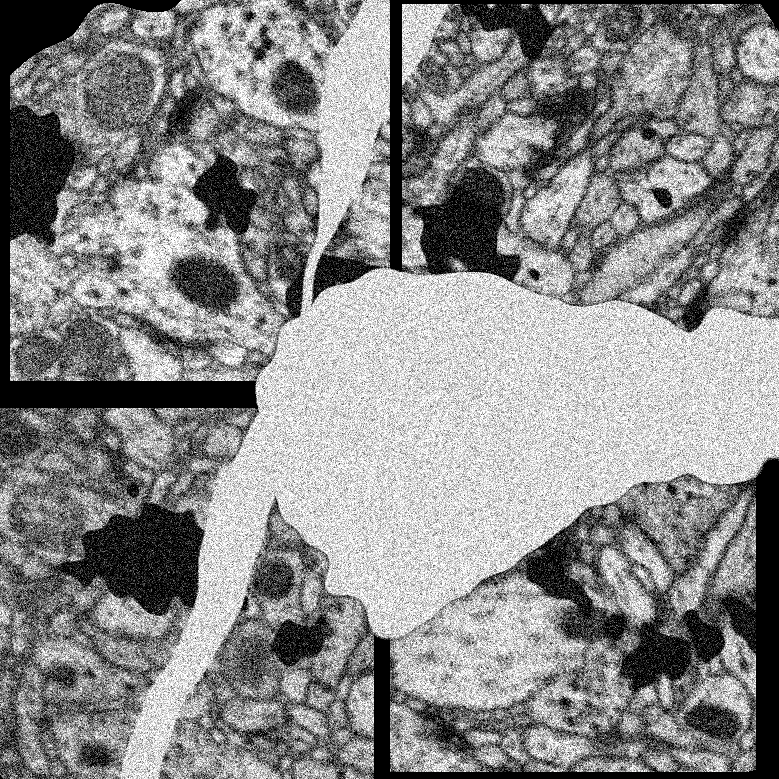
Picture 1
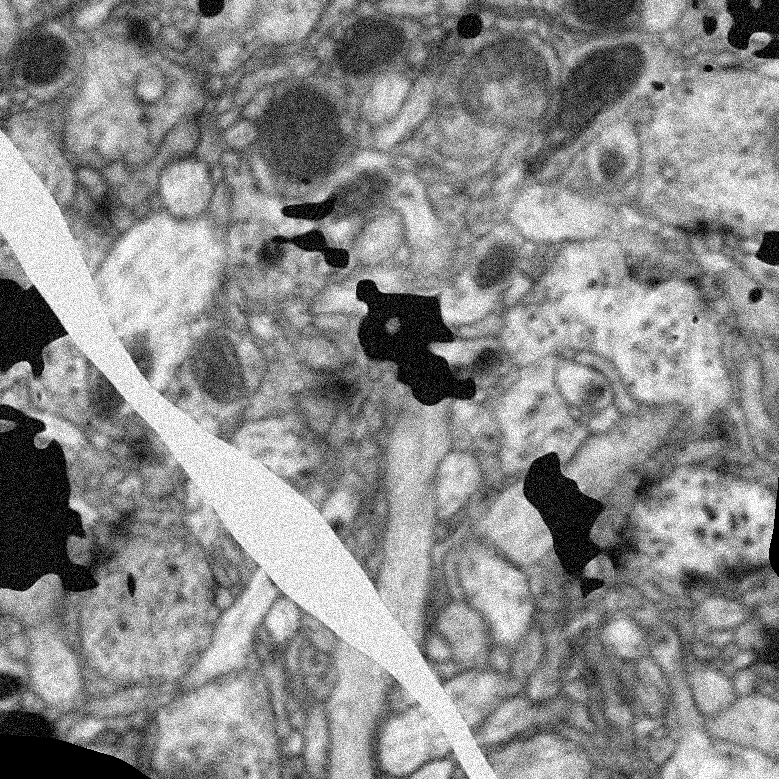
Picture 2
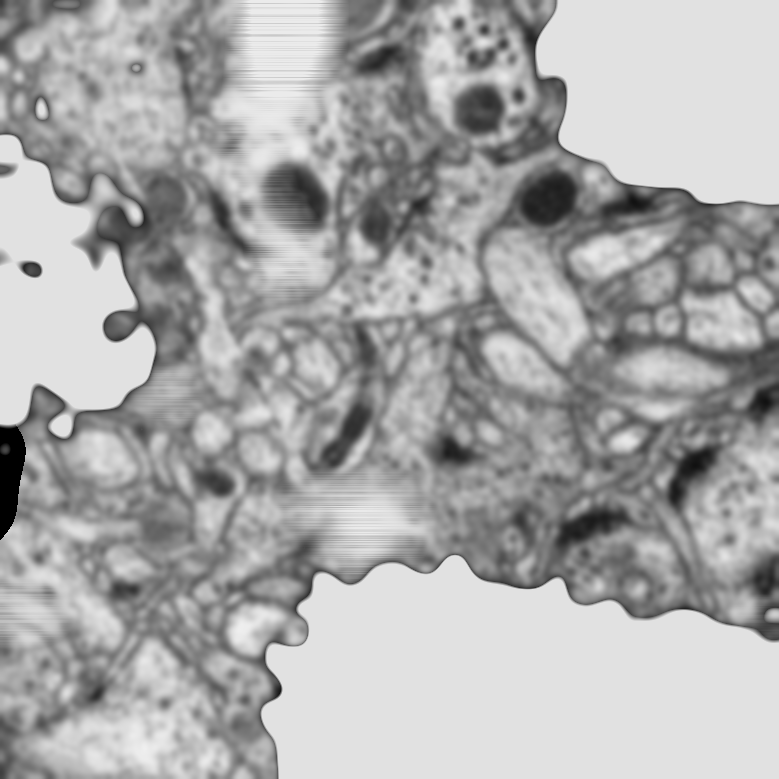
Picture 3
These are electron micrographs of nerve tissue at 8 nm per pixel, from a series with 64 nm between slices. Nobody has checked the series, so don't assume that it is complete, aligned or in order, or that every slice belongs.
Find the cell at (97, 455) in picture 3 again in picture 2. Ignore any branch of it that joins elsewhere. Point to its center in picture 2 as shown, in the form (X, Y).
(382, 103)

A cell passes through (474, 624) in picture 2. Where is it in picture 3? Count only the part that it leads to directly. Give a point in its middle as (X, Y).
(657, 284)

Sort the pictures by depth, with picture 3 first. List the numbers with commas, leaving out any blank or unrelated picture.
3, 1, 2

